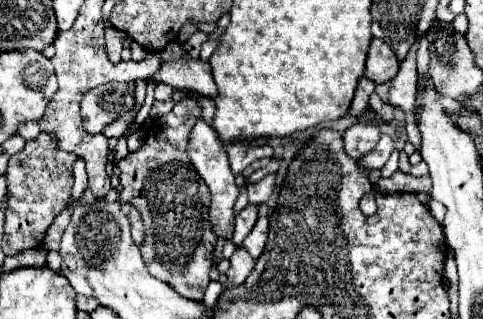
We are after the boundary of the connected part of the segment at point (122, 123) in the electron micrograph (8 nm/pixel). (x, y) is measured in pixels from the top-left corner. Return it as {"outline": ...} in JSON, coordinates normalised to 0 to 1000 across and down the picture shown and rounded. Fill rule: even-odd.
{"outline":[[[275,335],[263,361],[251,361],[251,367],[246,367],[246,373],[238,373],[230,392],[222,392],[213,417],[217,417],[222,429],[251,429],[251,423],[259,423],[259,411],[275,392],[280,354],[284,354],[284,335]]]}

